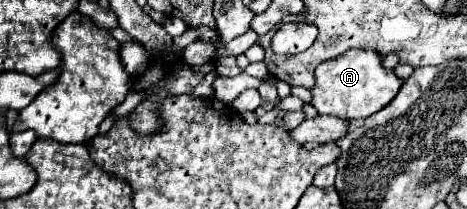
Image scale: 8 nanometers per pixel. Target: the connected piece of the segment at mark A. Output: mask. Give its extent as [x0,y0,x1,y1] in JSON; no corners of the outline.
[311,49,403,119]

